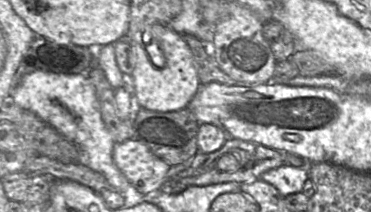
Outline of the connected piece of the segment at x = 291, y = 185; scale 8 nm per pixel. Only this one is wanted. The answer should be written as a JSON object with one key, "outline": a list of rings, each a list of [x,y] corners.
{"outline":[[[309,163],[303,167],[281,165],[261,174],[260,179],[273,185],[283,196],[299,193],[305,181],[309,178]]]}

